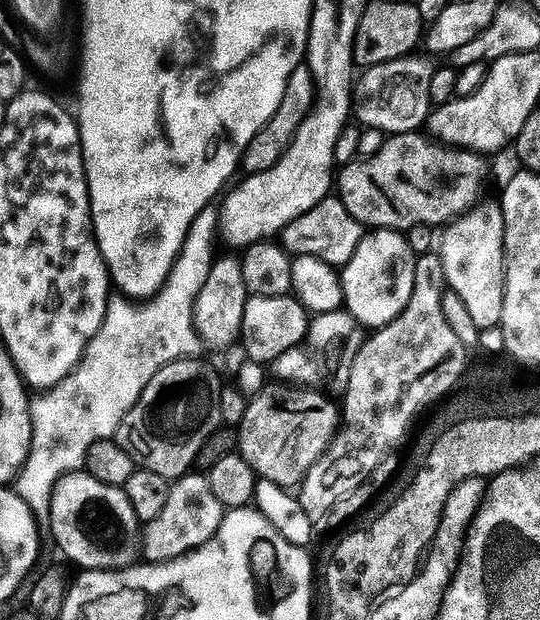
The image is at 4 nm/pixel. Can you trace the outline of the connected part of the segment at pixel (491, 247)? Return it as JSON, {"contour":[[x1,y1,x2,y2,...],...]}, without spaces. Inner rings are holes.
{"contour":[[479,204,461,218,449,223,442,232,440,257,447,287,454,290,460,300,464,300,464,305,479,330,499,325,506,283,504,216,501,205]]}

